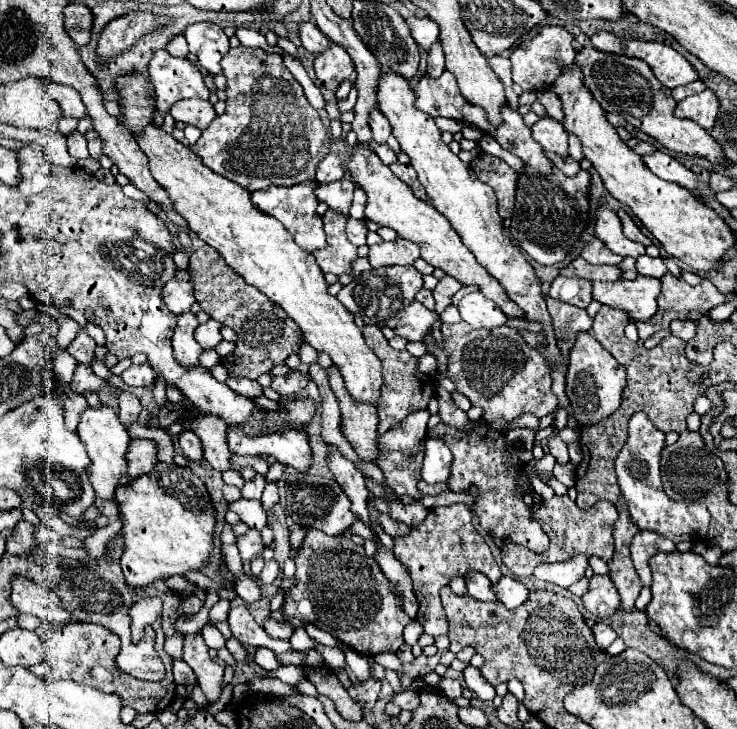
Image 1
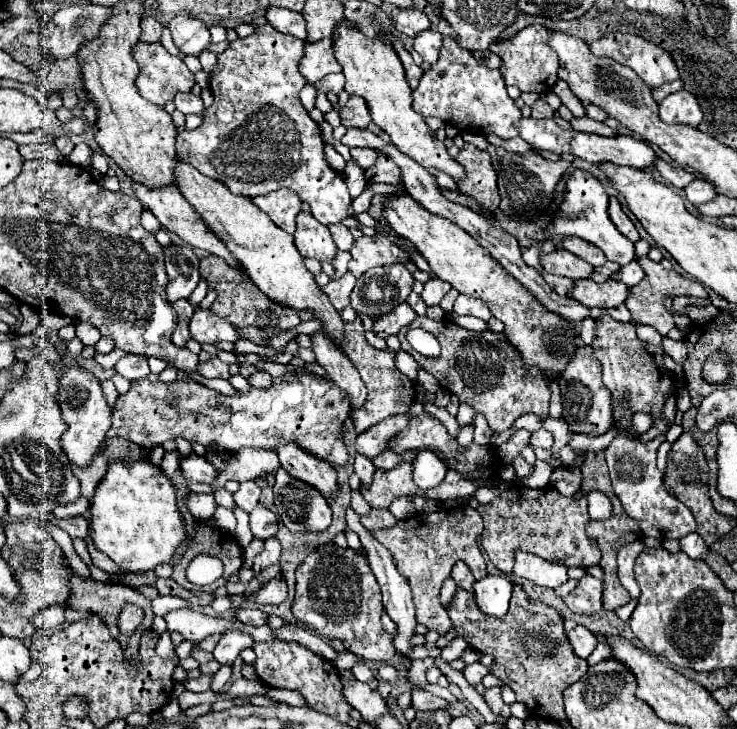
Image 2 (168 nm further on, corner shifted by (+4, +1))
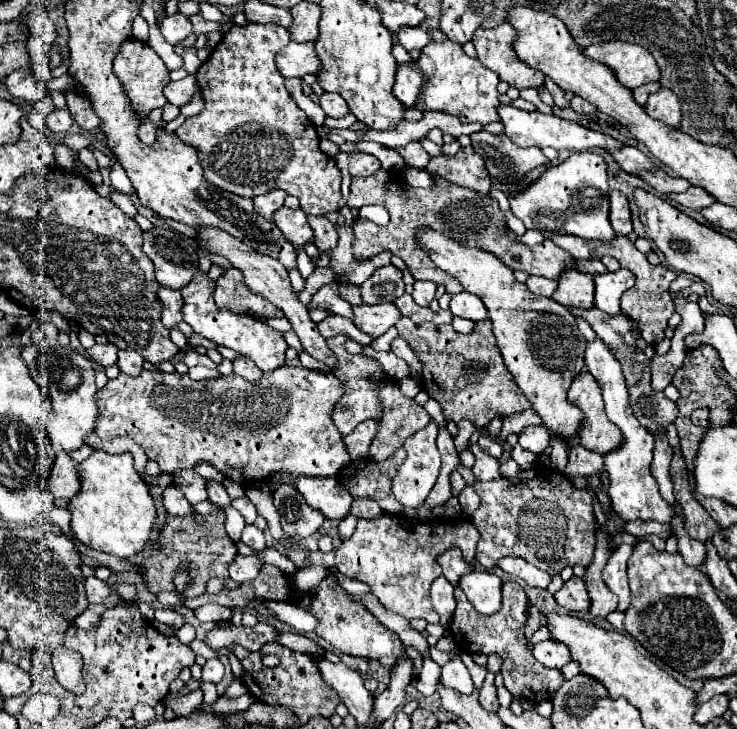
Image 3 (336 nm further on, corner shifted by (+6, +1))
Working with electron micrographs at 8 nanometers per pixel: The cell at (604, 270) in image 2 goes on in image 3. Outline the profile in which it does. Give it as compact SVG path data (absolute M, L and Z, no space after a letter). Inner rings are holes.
M576 260L576 268L580 272L588 272L588 274L606 272L606 268L604 268L604 264L600 260Z

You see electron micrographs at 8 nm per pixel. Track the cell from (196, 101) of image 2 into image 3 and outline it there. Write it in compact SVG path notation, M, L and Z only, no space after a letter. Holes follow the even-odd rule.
M188 74L184 80L170 82L164 88L164 96L168 98L168 102L172 102L176 106L184 106L186 102L190 102L194 92L198 92L198 84L196 84L196 78L192 74Z

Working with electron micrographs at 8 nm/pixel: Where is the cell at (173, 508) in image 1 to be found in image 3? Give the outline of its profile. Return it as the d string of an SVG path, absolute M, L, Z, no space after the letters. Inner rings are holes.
M98 450L88 460L78 464L78 474L80 490L68 504L72 514L70 530L74 538L92 550L118 558L140 554L146 548L148 536L152 532L156 508L152 496L148 494L148 484L144 484L144 480L134 470L132 454L108 454Z

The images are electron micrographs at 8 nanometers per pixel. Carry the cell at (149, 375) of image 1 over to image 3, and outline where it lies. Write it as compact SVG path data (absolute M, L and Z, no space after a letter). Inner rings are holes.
M118 350L118 366L120 372L128 374L128 376L138 376L138 372L142 372L142 356L138 352L132 350Z

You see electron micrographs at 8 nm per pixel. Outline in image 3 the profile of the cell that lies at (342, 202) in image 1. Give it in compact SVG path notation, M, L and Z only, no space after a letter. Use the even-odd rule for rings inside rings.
M234 24L196 72L204 110L186 118L174 134L198 150L210 184L246 198L280 188L296 196L306 214L326 216L338 210L342 178L336 162L320 152L314 126L290 98L276 68L274 56L288 42L288 30L278 24Z

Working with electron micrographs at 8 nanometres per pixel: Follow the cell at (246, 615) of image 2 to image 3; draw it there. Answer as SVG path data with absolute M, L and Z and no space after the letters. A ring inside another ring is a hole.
M206 604L194 610L194 616L200 622L228 622L230 620L230 608L218 606L218 604Z

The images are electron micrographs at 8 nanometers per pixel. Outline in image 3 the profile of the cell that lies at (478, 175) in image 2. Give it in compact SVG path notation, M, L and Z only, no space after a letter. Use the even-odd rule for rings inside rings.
M472 146L460 148L458 154L452 158L450 156L430 158L426 168L458 186L466 186L482 194L488 194L490 190L490 174L484 166L484 160L474 152Z

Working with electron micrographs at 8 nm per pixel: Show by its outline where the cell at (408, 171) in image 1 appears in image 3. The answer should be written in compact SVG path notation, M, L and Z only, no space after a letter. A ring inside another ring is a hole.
M366 152L348 154L348 170L352 176L370 176L380 168L380 160Z

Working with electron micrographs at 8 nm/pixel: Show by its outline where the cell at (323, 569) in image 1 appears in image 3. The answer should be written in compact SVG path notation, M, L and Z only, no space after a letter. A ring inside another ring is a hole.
M330 574L330 578L322 580L320 586L318 586L318 590L314 592L312 614L320 622L318 628L316 628L316 634L324 642L328 642L332 648L336 648L336 650L340 650L344 654L360 656L360 658L368 658L368 660L376 660L388 672L404 656L404 648L402 648L402 642L400 642L398 634L394 634L392 630L388 630L386 626L382 626L362 604L352 602L346 596L346 592L340 588L338 580L334 578L334 574Z

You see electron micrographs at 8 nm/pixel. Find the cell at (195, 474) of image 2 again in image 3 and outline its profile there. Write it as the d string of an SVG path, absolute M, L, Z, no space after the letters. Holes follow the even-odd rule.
M208 480L208 496L210 496L210 502L216 504L220 510L228 508L228 504L232 502L230 496L226 494L226 488L214 480Z

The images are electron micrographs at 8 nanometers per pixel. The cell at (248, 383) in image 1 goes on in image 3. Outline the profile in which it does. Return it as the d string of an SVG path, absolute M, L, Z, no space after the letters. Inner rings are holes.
M186 346L186 348L182 348L182 352L184 352L184 358L182 358L182 362L186 364L186 366L198 366L198 364L202 364L202 366L208 366L208 368L216 368L216 364L214 362L210 362L210 358L208 356L202 356L202 354L198 354L194 348L190 348L190 346Z

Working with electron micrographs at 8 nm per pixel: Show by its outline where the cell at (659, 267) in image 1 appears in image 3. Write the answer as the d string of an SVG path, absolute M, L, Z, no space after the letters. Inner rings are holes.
M618 270L618 272L604 272L594 274L594 308L606 312L606 314L618 314L620 312L620 296L634 284L634 276L630 270Z

